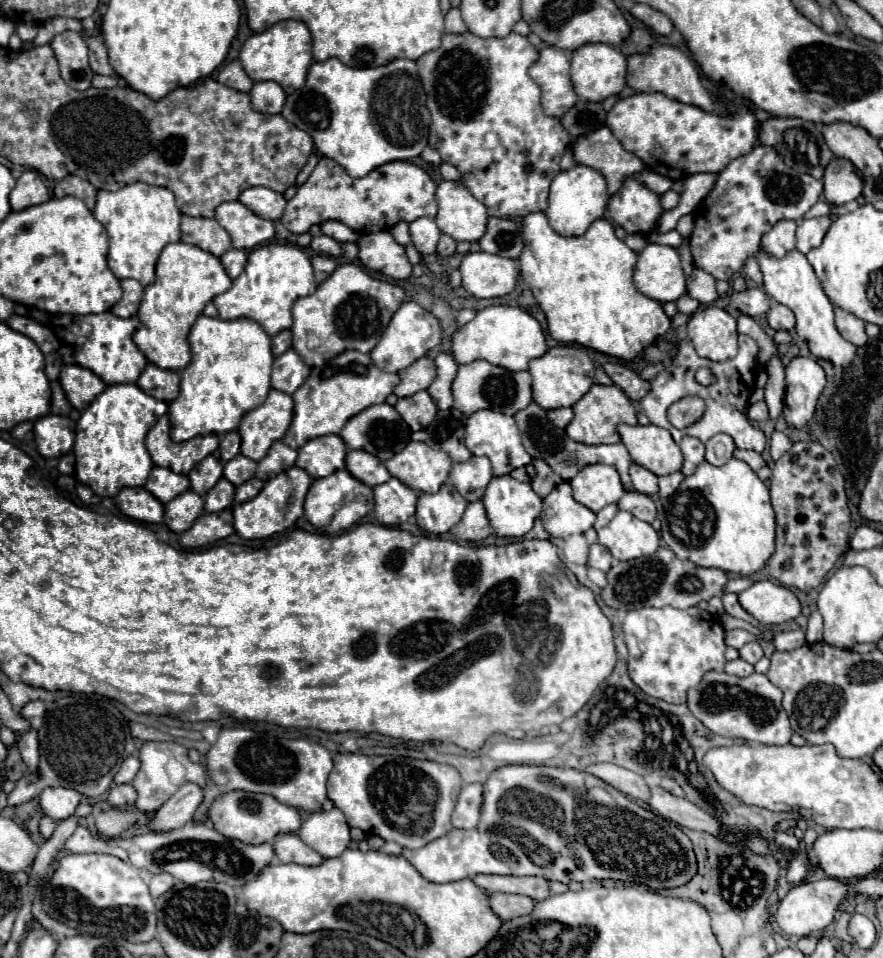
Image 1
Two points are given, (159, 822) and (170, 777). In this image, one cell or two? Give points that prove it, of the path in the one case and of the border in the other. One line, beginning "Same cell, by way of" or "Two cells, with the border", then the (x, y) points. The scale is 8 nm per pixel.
Two cells, with the border (151, 813), (153, 811), (156, 811), (160, 806), (162, 806), (162, 804), (165, 804), (185, 783), (197, 784), (201, 789), (204, 790)

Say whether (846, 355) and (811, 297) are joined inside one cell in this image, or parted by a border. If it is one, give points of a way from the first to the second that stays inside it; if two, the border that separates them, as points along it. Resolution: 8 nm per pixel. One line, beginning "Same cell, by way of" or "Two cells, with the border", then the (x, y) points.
Same cell, by way of (839, 346), (826, 315)

